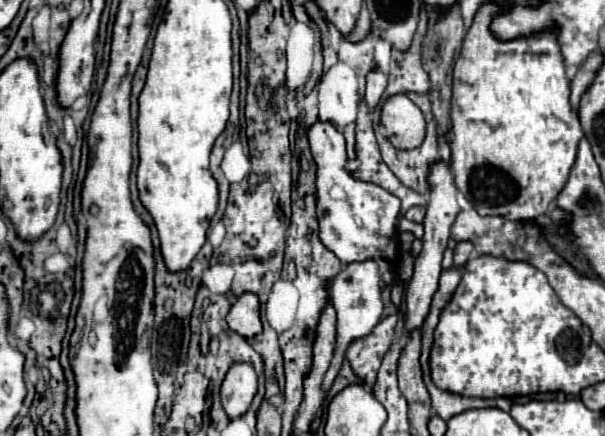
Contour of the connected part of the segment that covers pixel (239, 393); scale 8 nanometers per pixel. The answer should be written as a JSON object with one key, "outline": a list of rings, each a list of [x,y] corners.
{"outline":[[[235,362],[227,370],[221,386],[221,402],[229,418],[243,416],[257,392],[257,374],[251,364]]]}

